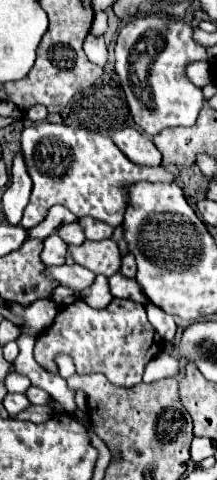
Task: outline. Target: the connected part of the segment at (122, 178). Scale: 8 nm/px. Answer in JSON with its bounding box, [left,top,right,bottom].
[21,123,175,229]

